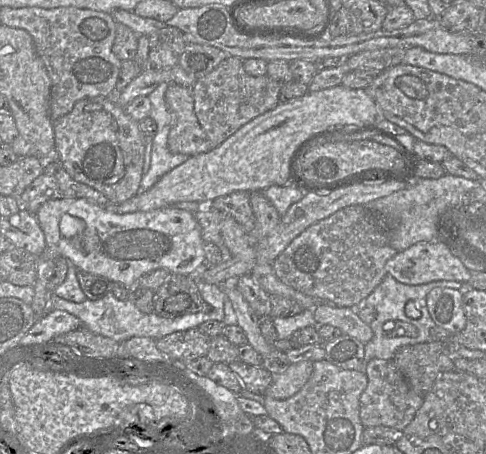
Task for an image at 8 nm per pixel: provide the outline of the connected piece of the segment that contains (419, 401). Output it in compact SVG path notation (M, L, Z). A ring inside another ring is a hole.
M374 358L370 360L365 375L368 381L367 387L359 399L359 417L362 425L364 427L385 426L402 431L413 420L416 412L423 404L424 397L420 397L414 392L391 359Z

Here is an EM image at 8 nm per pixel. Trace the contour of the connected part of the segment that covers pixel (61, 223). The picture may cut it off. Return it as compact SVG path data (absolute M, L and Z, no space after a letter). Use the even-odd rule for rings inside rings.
M60 198L43 203L35 214L45 235L46 250L37 259L31 307L37 317L51 312L49 278L54 257L62 255L77 269L123 284L130 292L141 276L156 269L195 275L205 266L201 229L193 213L175 207L120 214L84 198Z

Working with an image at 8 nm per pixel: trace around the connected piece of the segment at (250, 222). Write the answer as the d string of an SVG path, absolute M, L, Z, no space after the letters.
M237 191L218 197L210 203L210 206L222 214L232 216L247 234L254 230L255 216L252 211L248 192Z

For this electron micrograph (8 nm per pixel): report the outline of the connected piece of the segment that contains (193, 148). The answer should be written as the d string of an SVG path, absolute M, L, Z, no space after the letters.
M168 82L165 101L171 114L167 141L169 151L189 157L211 151L213 144L194 112L192 88Z

